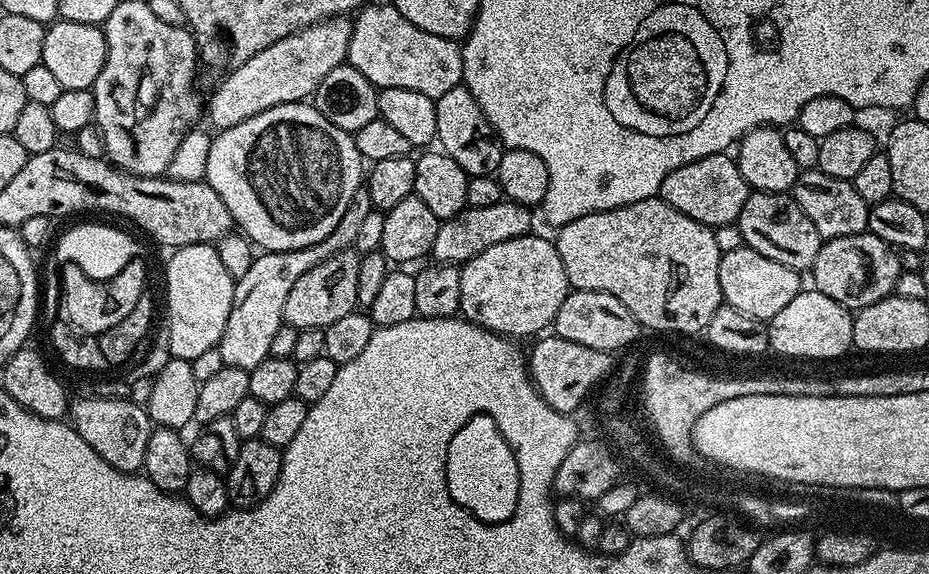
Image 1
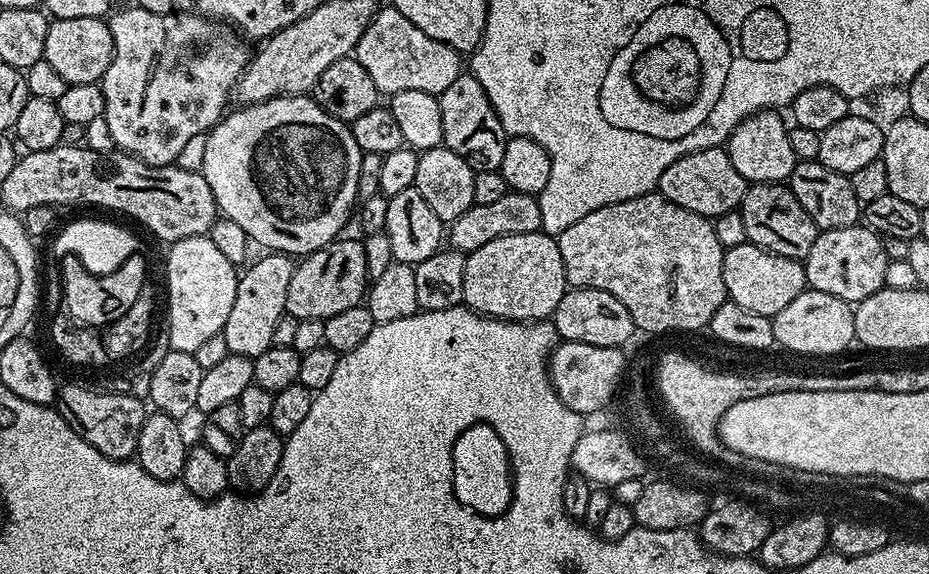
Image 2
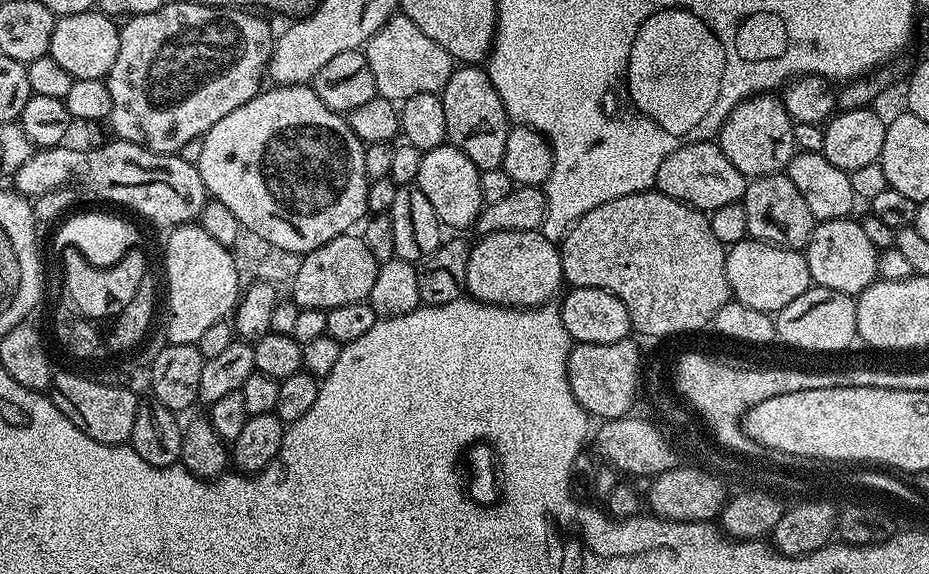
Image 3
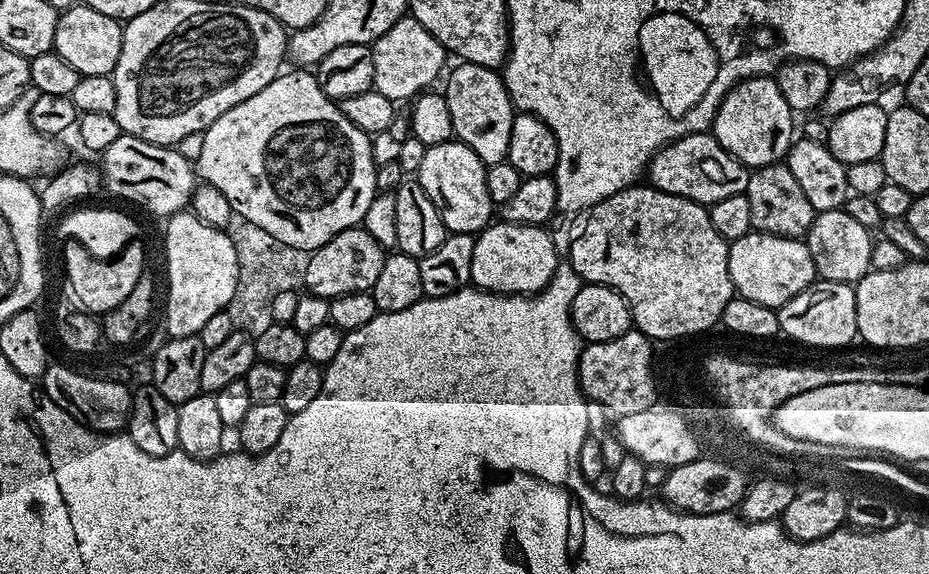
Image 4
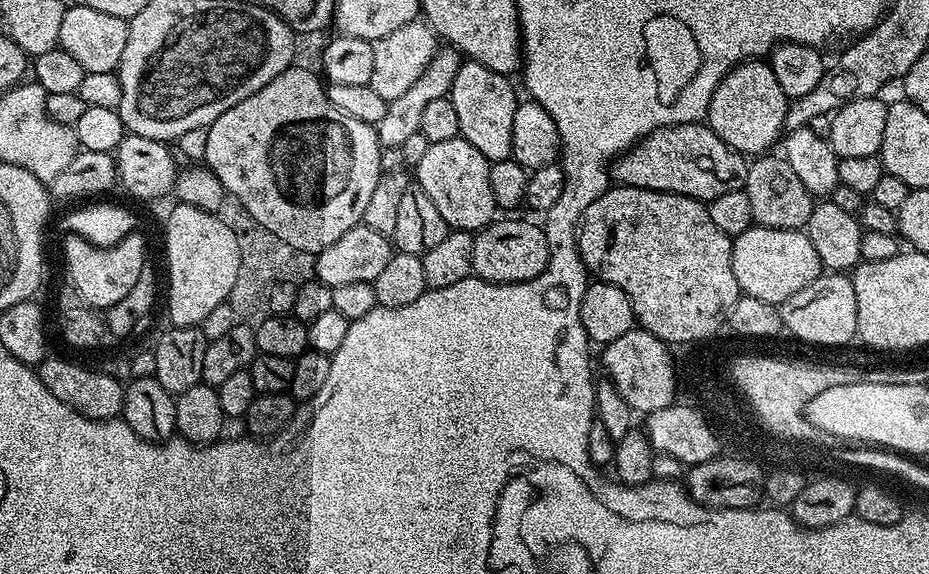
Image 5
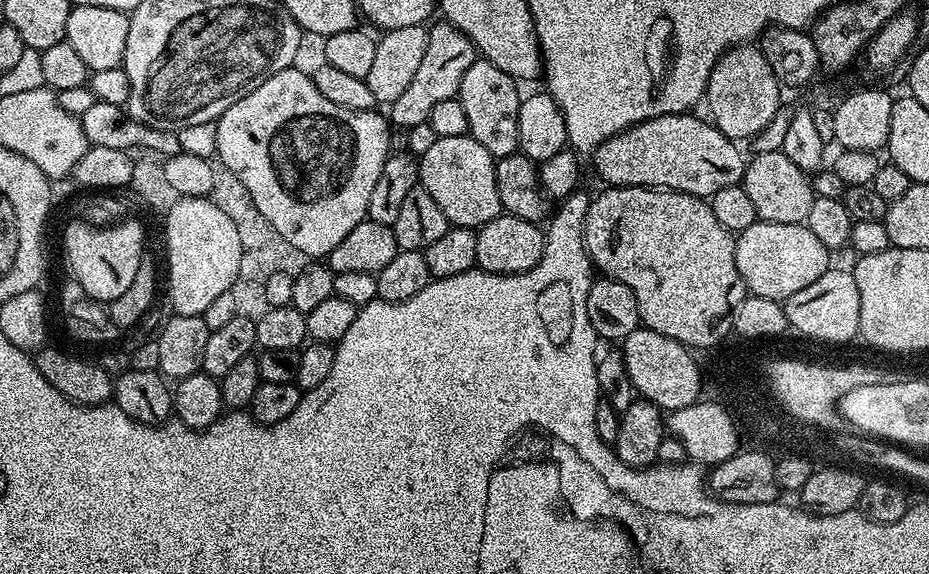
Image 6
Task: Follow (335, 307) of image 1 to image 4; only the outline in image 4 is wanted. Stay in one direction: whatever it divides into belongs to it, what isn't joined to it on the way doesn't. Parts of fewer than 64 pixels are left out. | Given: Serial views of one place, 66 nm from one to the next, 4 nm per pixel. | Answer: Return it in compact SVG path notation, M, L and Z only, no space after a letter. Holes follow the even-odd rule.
M362 226L342 230L342 234L330 238L326 246L311 253L303 287L311 295L321 296L326 301L355 292L367 292L372 289L374 282L378 282L385 255L386 249L378 246L378 242L374 242L374 238L370 238Z

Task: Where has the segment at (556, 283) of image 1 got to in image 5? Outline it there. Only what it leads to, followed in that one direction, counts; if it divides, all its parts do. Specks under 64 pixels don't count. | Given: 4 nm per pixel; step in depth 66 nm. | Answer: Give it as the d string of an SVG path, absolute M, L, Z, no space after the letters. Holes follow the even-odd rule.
M493 219L491 224L473 235L473 273L491 284L517 284L530 278L538 278L548 265L550 236L528 220L500 219Z

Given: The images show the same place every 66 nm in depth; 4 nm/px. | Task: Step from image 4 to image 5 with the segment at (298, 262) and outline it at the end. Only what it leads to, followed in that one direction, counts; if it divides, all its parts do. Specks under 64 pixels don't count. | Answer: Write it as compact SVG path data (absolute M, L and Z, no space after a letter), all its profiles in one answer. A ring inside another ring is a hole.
M235 198L227 199L221 208L220 217L234 231L239 252L238 278L234 280L227 303L241 323L253 326L261 324L268 315L269 288L278 281L294 282L297 286L315 275L315 255L306 251L295 251L276 234L260 227L256 219Z

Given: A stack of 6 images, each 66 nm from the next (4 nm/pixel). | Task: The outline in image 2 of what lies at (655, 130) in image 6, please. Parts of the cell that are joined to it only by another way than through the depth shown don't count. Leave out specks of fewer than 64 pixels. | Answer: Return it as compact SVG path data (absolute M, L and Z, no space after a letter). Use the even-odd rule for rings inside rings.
M723 147L703 148L678 158L674 166L666 166L658 191L670 202L682 206L682 210L694 210L694 214L715 218L727 212L737 211L748 185L742 174L734 170L734 162L730 162L728 153Z

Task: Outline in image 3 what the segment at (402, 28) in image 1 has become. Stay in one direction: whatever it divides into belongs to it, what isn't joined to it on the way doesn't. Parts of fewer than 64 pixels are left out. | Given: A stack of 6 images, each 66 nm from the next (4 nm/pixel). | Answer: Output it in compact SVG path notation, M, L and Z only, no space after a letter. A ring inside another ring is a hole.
M403 14L393 15L391 20L383 24L368 39L362 51L374 73L377 93L393 102L409 100L414 98L414 94L443 93L454 71L452 56L442 50L434 38L426 38L426 34L422 34L422 30L418 30L418 26L414 26L414 22Z

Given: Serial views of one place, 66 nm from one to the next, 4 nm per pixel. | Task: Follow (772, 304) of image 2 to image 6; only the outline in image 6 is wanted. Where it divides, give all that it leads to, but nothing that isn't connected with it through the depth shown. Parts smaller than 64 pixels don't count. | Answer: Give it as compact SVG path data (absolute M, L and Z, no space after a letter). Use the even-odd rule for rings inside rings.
M757 219L754 226L742 230L736 236L736 265L742 274L744 287L753 296L785 301L798 290L810 286L817 278L822 278L830 267L830 249L818 242L807 223L783 224Z

